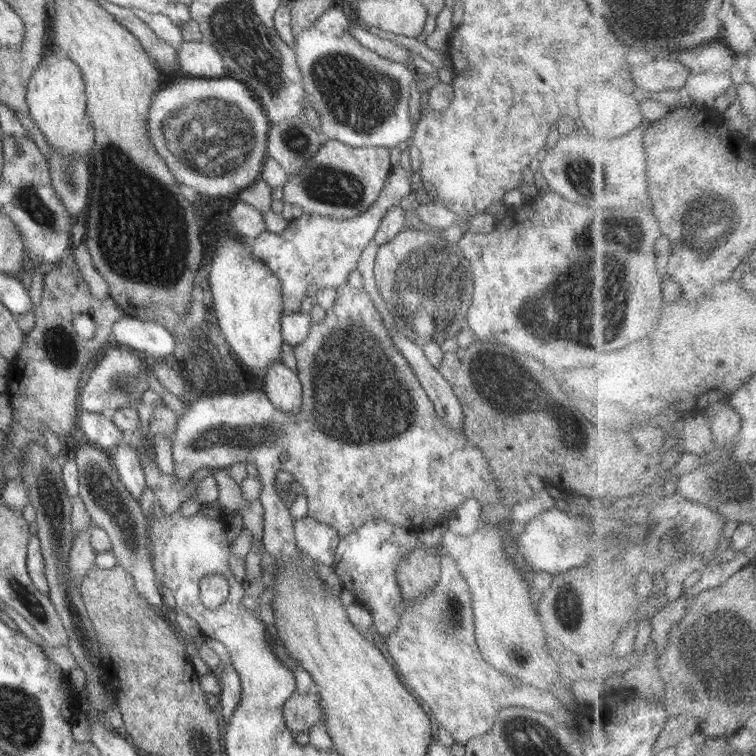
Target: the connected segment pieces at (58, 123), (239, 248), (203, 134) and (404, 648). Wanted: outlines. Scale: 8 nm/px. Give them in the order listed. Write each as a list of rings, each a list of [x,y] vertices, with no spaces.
[[[56,52],[43,55],[27,84],[26,100],[35,126],[42,131],[49,146],[64,157],[88,156],[95,145],[95,130],[88,117],[85,90],[80,67],[68,56]]]
[[[222,230],[212,256],[207,281],[212,291],[212,306],[224,340],[237,360],[254,373],[262,375],[264,392],[281,414],[298,414],[302,408],[302,383],[296,372],[281,362],[283,336],[281,318],[284,315],[280,282],[264,263],[238,241],[230,232]]]
[[[182,78],[182,80],[174,82],[174,84],[170,84],[170,86],[162,88],[162,90],[158,89],[154,94],[154,98],[152,98],[152,103],[150,103],[150,111],[148,111],[148,136],[150,136],[152,146],[165,160],[167,167],[180,185],[192,187],[200,192],[201,196],[232,196],[232,198],[236,199],[240,191],[250,186],[259,177],[262,163],[267,157],[266,145],[270,124],[261,102],[257,100],[251,87],[246,86],[236,78],[222,78],[222,80],[218,80],[218,78],[214,78],[214,80],[208,80],[208,78]]]
[[[466,579],[440,580],[428,588],[428,591],[414,601],[402,601],[398,615],[398,627],[392,633],[384,634],[386,641],[382,648],[384,656],[393,665],[398,678],[405,688],[417,698],[422,708],[434,719],[436,727],[441,727],[451,734],[456,744],[465,746],[472,738],[478,738],[491,732],[496,716],[502,708],[526,707],[528,696],[512,684],[512,678],[498,674],[498,669],[490,666],[476,646],[476,635],[472,594]]]

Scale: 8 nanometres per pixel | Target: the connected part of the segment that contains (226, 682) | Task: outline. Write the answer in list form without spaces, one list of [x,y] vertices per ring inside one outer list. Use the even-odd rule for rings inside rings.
[[[205,637],[204,643],[209,646],[222,660],[221,666],[217,672],[219,675],[219,684],[222,686],[219,703],[222,705],[222,725],[227,725],[229,719],[233,716],[235,708],[241,698],[241,680],[236,669],[232,666],[230,652],[222,642]]]

